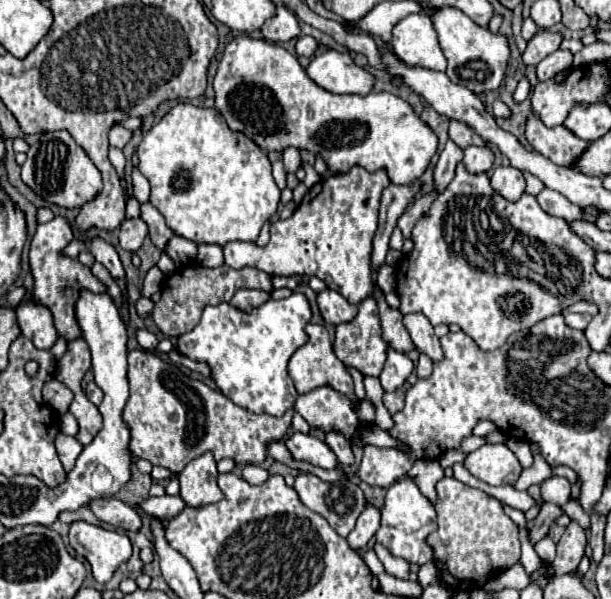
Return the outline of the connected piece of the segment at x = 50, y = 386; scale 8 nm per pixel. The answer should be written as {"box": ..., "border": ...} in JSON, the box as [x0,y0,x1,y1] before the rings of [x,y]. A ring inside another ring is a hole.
{"box":[43,379,73,415],"border":[[[49,379],[43,385],[43,401],[49,405],[57,415],[63,415],[69,411],[69,405],[73,401],[73,393],[69,387],[65,387],[59,379]]]}

